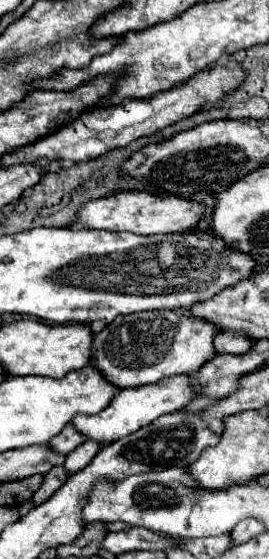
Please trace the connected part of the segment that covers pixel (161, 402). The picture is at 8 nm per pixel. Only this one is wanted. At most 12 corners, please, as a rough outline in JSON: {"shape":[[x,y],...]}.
{"shape":[[189,375],[123,389],[73,425],[99,443],[117,441],[195,397]]}

